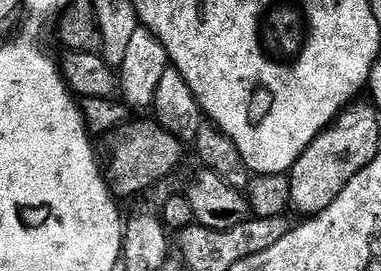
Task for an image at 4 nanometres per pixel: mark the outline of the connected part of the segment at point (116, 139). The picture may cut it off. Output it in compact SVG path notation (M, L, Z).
M156 120L148 121L126 122L104 139L105 147L100 147L105 183L109 185L109 193L118 199L144 195L157 181L174 173L181 162L182 142L171 136L171 132L164 130Z

